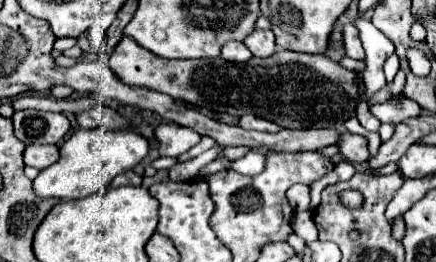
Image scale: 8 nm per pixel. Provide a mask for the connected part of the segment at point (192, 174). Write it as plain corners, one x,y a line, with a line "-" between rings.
216,144
211,149
189,161
183,163
177,162
177,164
169,170
169,179
174,182
194,179
198,176
200,168
214,161
220,154
222,154
224,149
224,146

